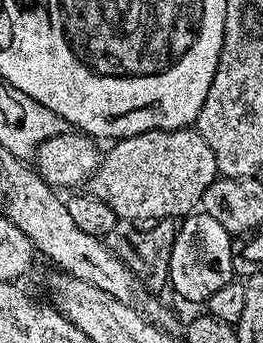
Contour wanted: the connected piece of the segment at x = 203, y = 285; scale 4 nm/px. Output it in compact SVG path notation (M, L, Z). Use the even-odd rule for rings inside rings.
M193 212L187 215L187 217L179 223L176 231L174 248L170 256L170 268L168 269L168 282L170 286L176 289L177 296L185 298L188 302L200 302L200 304L204 304L207 303L210 296L214 296L214 292L218 292L218 288L222 288L222 284L233 281L233 245L233 235L228 234L226 228L222 228L222 224L218 224L218 220L214 220L214 216L203 212Z

